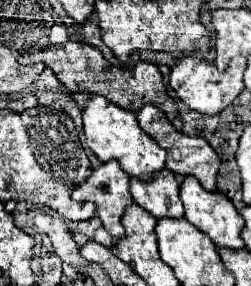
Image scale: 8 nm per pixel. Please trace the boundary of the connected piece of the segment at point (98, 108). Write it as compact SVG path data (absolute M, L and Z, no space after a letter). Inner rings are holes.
M93 95L87 105L83 107L83 129L89 149L101 159L101 161L119 161L121 169L139 179L151 179L153 173L161 171L165 167L165 151L139 127L135 115L131 111L125 111L111 101L107 101L103 95Z

